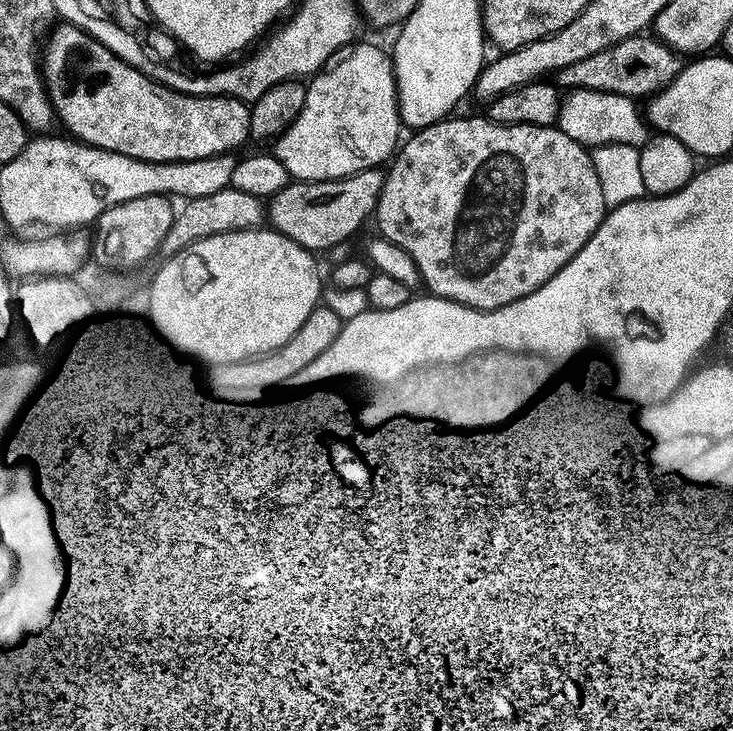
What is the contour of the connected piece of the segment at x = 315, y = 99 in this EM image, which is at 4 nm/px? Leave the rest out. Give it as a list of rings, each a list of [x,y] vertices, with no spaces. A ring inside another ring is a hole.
[[[372,44],[353,45],[348,57],[336,66],[319,73],[307,87],[307,100],[294,126],[280,137],[274,154],[279,158],[291,179],[299,183],[336,181],[356,173],[375,171],[382,163],[393,159],[402,140],[400,100],[397,98],[396,69],[393,57]]]

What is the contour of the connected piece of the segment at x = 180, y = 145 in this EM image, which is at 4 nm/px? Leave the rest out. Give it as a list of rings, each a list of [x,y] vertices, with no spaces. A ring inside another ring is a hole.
[[[64,22],[59,25],[61,28],[51,29],[52,37],[48,40],[48,61],[45,59],[42,64],[46,73],[46,87],[48,98],[52,101],[52,108],[56,112],[56,119],[61,125],[65,124],[69,128],[71,135],[79,143],[87,144],[89,148],[100,148],[104,152],[117,152],[123,156],[129,156],[135,160],[141,160],[147,164],[181,164],[182,162],[198,162],[202,158],[218,158],[229,154],[239,153],[239,148],[244,143],[249,143],[252,134],[252,110],[243,100],[235,100],[229,96],[188,96],[184,92],[174,89],[164,88],[148,76],[140,72],[139,67],[132,67],[125,60],[119,60],[115,51],[111,47],[106,48],[98,43],[87,32],[81,28],[76,28],[73,24]]]

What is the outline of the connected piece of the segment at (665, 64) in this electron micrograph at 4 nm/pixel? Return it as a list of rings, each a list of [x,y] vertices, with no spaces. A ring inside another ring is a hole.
[[[632,37],[618,47],[604,51],[593,58],[575,63],[555,73],[556,86],[565,91],[585,89],[606,93],[616,93],[625,97],[642,100],[650,98],[668,87],[680,76],[684,67],[680,54],[668,48],[655,37]]]

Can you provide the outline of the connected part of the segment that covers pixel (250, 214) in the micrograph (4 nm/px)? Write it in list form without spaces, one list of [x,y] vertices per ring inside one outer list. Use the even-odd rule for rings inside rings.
[[[230,187],[218,190],[218,194],[210,194],[206,198],[198,198],[185,203],[176,213],[176,221],[166,234],[162,245],[165,257],[171,258],[182,254],[190,246],[202,242],[206,238],[214,238],[231,232],[254,232],[263,229],[266,224],[265,201],[254,198],[254,194],[242,194],[242,190]]]

